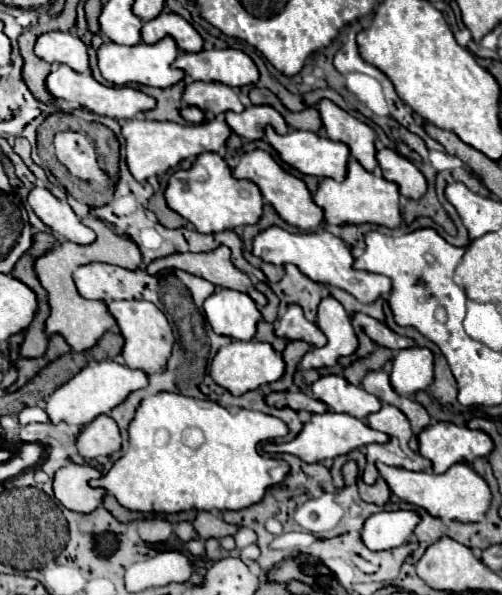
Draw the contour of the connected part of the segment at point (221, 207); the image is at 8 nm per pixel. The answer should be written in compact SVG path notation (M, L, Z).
M213 152L197 156L197 164L201 164L209 176L205 182L191 182L185 170L175 172L169 178L165 200L173 212L189 220L195 226L195 230L201 234L235 230L235 228L259 222L261 210L263 210L263 196L253 182L233 178L225 160Z

